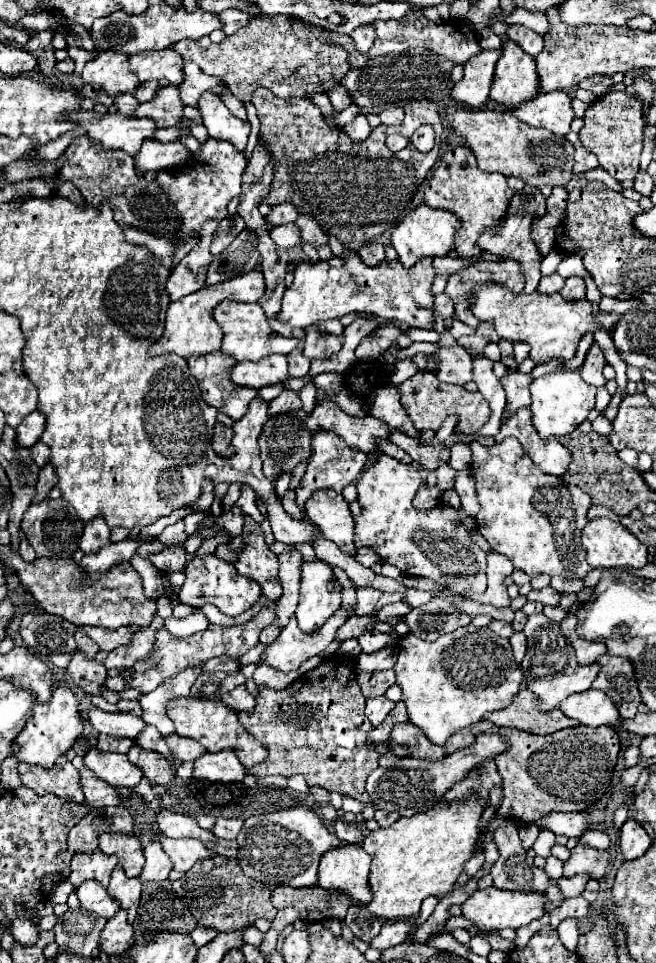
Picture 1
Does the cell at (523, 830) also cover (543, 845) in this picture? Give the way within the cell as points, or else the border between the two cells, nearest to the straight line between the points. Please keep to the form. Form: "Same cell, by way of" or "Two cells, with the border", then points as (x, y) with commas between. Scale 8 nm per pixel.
Two cells, with the border (533, 849), (534, 843), (536, 842), (536, 839), (538, 838), (538, 835), (540, 834), (541, 830)

